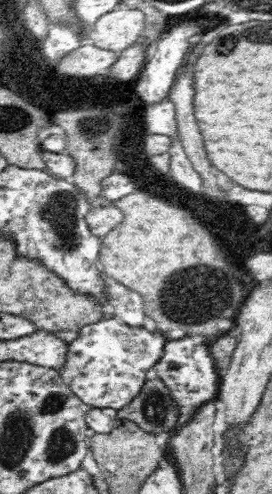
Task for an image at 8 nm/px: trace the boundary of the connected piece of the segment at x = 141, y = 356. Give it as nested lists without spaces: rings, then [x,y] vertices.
[[[115,316],[83,326],[78,337],[67,344],[67,360],[59,370],[63,381],[87,405],[95,408],[113,408],[119,410],[129,405],[139,394],[147,378],[151,376],[153,366],[163,354],[163,346],[167,338],[161,331],[150,332],[145,327],[133,327],[125,324]]]

